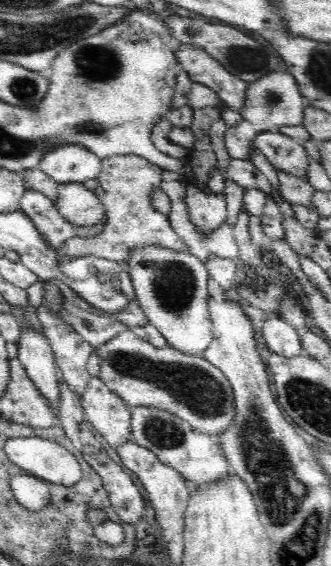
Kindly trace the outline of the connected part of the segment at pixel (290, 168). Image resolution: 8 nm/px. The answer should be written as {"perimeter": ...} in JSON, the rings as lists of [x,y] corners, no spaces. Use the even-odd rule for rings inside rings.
{"perimeter":[[[271,130],[260,133],[258,138],[255,138],[253,146],[276,169],[307,180],[306,165],[309,157],[302,144],[294,142],[294,139],[277,130]]]}

